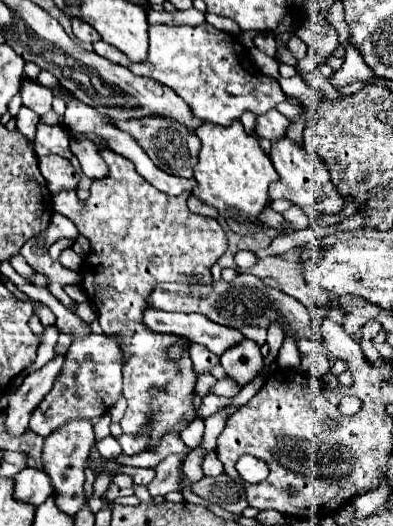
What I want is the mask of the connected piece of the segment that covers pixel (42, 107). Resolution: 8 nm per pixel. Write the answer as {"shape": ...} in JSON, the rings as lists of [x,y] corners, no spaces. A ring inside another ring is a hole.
{"shape":[[[23,79],[21,81],[21,99],[23,99],[23,105],[33,109],[37,115],[45,115],[51,111],[51,101],[53,101],[53,91],[47,89],[47,87],[41,87],[39,83],[31,81],[31,79]]]}

